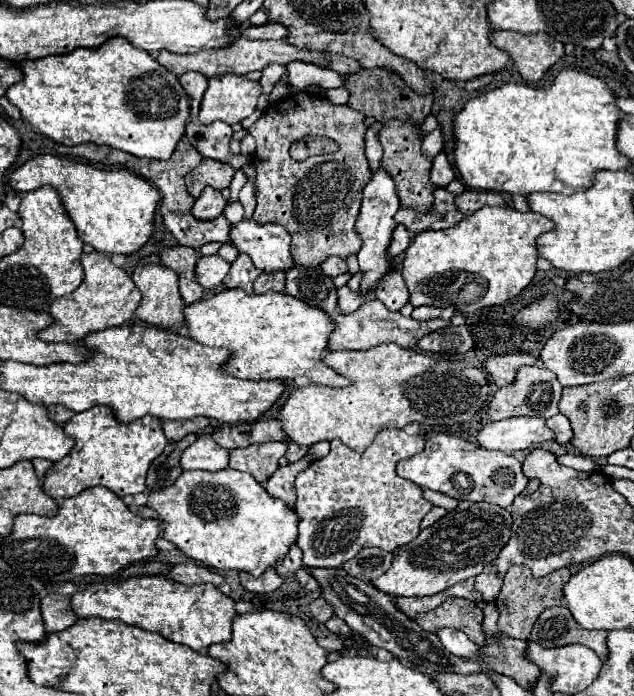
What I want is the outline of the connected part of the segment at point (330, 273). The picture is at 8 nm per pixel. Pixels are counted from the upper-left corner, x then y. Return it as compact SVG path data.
M327 257L321 263L321 269L327 277L337 277L339 273L347 273L347 263L345 259L339 259L339 257Z

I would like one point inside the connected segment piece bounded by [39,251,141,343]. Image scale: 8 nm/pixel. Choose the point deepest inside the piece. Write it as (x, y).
(107, 297)

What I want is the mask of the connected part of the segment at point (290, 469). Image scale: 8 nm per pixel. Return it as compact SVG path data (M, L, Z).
M323 443L323 445L319 445L319 447L311 447L309 455L305 455L305 457L299 459L297 463L289 463L289 465L287 465L287 459L283 457L279 463L285 465L285 467L279 467L279 469L269 477L269 481L267 481L267 485L265 485L267 493L273 495L273 497L277 497L277 499L283 499L287 505L295 505L295 485L293 485L293 481L295 481L297 473L299 473L301 469L305 469L313 459L327 455L327 451L329 451L329 443L327 443L327 445Z

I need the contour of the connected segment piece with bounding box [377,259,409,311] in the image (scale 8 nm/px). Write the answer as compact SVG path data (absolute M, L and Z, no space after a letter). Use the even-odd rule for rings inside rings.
M391 259L391 271L383 277L383 283L379 283L377 287L377 297L391 309L391 311L399 311L407 301L409 301L409 291L407 285L401 277L401 273L397 271L397 261Z

